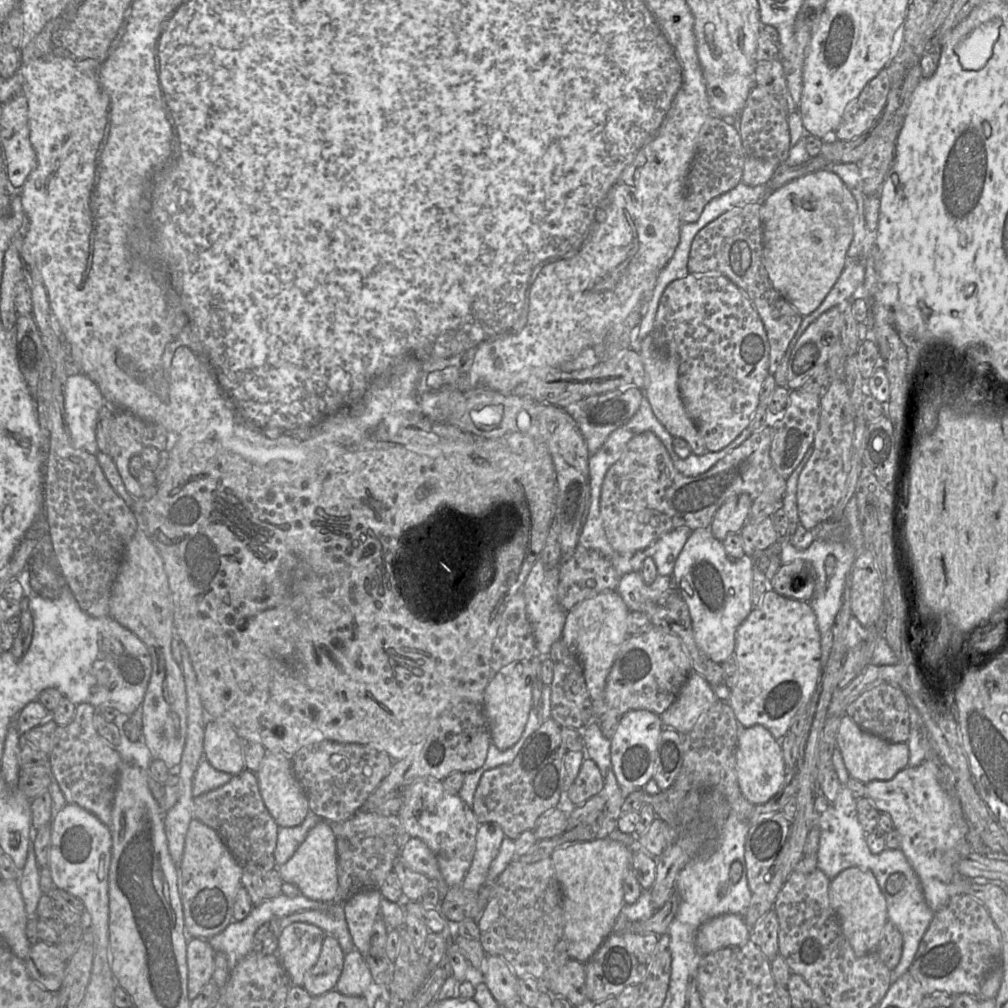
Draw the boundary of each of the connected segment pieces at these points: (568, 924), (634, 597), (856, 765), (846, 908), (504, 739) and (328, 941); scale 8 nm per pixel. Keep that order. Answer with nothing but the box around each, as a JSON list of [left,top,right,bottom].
[[551,837,632,964],[616,572,673,611],[836,714,909,784],[829,867,888,957],[482,661,532,750],[302,935,344,997]]

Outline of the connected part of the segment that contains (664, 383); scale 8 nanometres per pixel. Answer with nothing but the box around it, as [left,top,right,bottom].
[638,336,708,456]

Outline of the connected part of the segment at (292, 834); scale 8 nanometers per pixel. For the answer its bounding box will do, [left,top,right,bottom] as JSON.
[273,811,322,867]

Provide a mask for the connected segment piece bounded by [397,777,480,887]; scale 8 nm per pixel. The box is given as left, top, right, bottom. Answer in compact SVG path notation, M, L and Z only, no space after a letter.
M422 777L401 790L402 805L397 814L408 837L423 840L437 859L442 877L449 887L461 884L471 866L476 849L478 823L472 809L458 796L450 794L441 780Z

